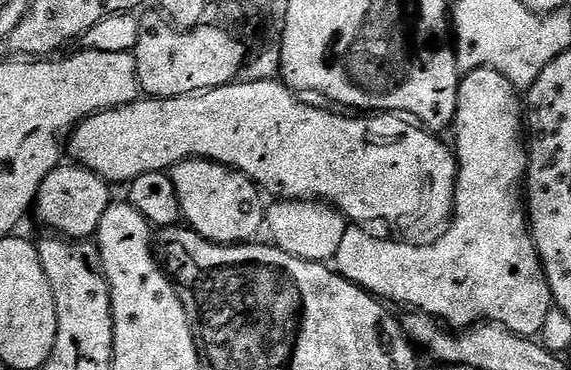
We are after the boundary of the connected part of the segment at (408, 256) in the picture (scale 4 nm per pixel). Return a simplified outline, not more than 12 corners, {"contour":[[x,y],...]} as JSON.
{"contour":[[459,82],[455,210],[432,244],[348,226],[334,271],[452,330],[538,337],[525,104]]}

